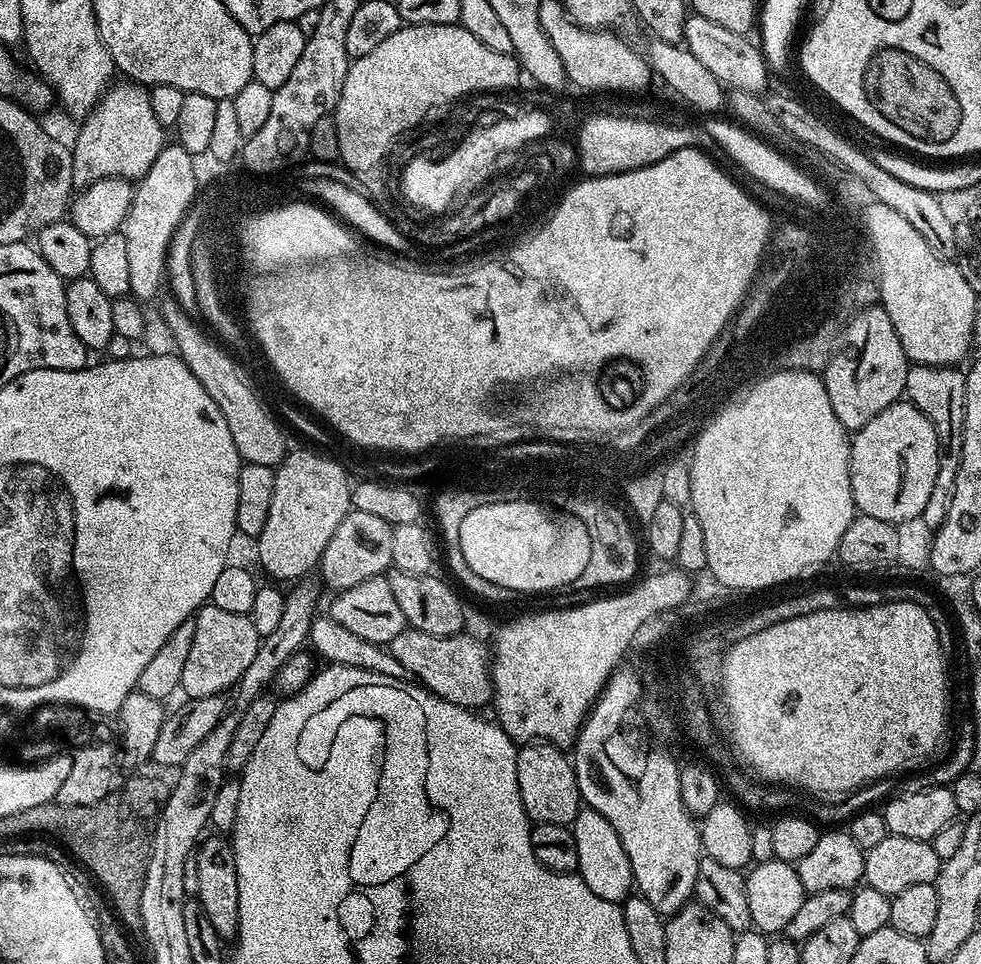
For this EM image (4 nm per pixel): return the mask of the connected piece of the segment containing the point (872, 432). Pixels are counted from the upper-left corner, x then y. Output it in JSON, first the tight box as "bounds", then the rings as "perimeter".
{"bounds":[850,398,940,526],"perimeter":[[[901,398],[886,406],[882,414],[874,414],[866,426],[855,429],[850,443],[850,490],[854,494],[857,513],[870,518],[882,518],[882,522],[897,526],[904,526],[907,520],[919,521],[934,490],[934,478],[938,478],[940,461],[938,434],[934,434],[930,418],[926,418],[926,414],[922,414],[922,410],[915,408],[907,399]]]}

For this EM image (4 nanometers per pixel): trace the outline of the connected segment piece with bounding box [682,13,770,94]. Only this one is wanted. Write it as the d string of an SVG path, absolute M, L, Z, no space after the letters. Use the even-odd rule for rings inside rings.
M691 13L690 15L687 15L685 17L684 22L684 38L683 38L683 45L685 48L687 48L688 52L694 55L694 58L698 60L702 64L702 66L706 67L706 70L709 70L710 74L714 74L716 78L721 82L722 85L725 87L728 87L729 89L740 89L740 90L746 90L747 92L755 92L755 93L761 93L762 89L766 86L766 80L768 76L770 77L770 72L767 67L767 61L764 59L763 51L753 42L753 44L748 40L750 39L745 33L736 32L732 30L726 30L724 26L719 26L716 22L712 22L708 18L702 18L701 15L698 15L696 13Z

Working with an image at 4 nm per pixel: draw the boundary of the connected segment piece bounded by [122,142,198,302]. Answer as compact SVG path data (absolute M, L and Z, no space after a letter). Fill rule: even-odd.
M169 143L154 158L154 166L141 176L132 190L132 205L124 219L123 234L128 247L130 293L137 301L152 300L166 284L167 252L175 230L198 191L196 164L181 144Z

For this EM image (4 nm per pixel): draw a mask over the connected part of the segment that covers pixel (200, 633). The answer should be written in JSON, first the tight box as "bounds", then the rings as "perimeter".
{"bounds":[180,602,261,700],"perimeter":[[[210,602],[194,617],[194,642],[190,645],[190,654],[186,657],[186,667],[182,669],[180,688],[185,697],[197,700],[207,696],[219,696],[227,693],[246,674],[254,654],[258,654],[261,642],[258,630],[254,630],[251,615],[229,614],[227,610],[218,610]]]}

